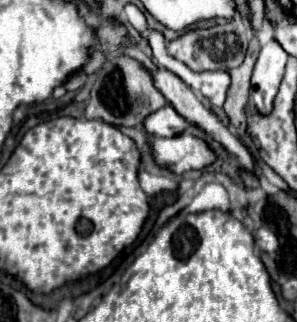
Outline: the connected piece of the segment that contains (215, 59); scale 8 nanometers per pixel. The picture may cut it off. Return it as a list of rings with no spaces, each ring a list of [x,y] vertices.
[[[234,16],[230,20],[230,24],[224,24],[224,28],[214,26],[214,28],[206,28],[206,30],[188,30],[186,34],[182,34],[180,38],[176,38],[168,44],[168,54],[174,56],[176,60],[184,62],[194,72],[228,70],[228,68],[236,68],[242,64],[244,54],[248,50],[250,36],[252,36],[252,32],[250,32],[248,24],[240,16]]]

